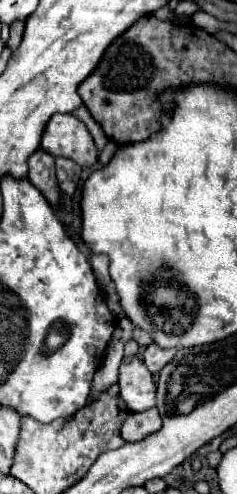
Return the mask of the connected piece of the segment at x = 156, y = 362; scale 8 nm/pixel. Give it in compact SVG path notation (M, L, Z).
M151 344L145 348L145 354L143 354L143 360L149 368L149 372L159 372L167 362L171 362L171 358L175 356L175 348L161 348L157 344Z

